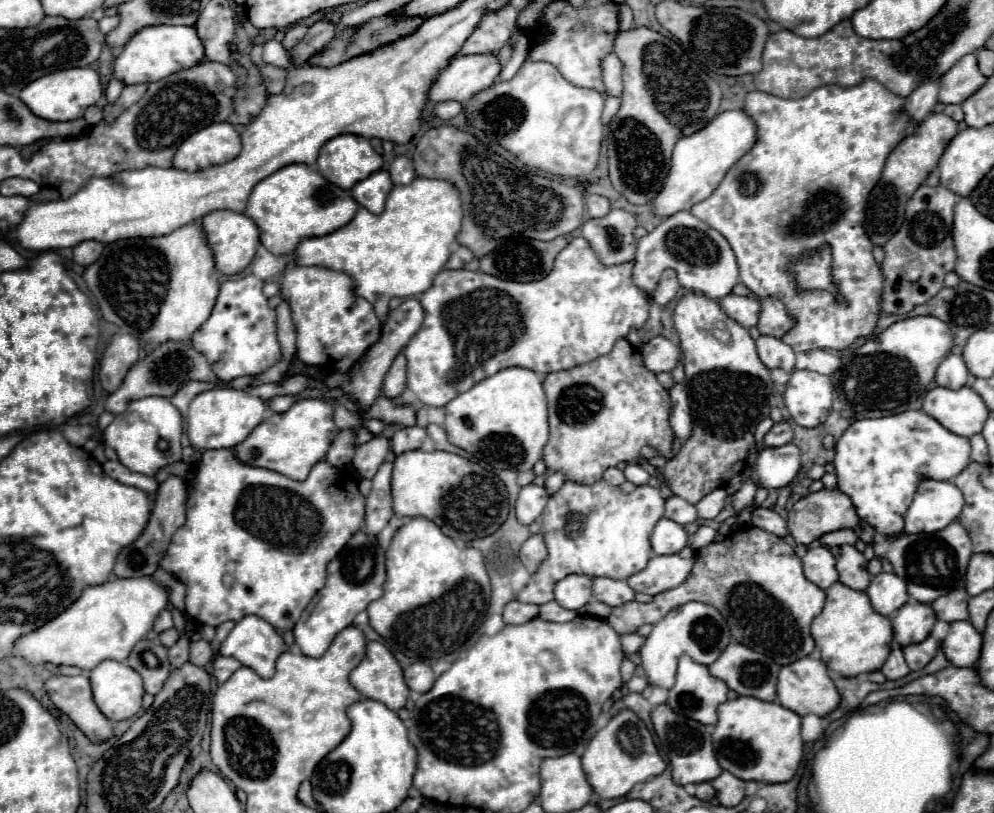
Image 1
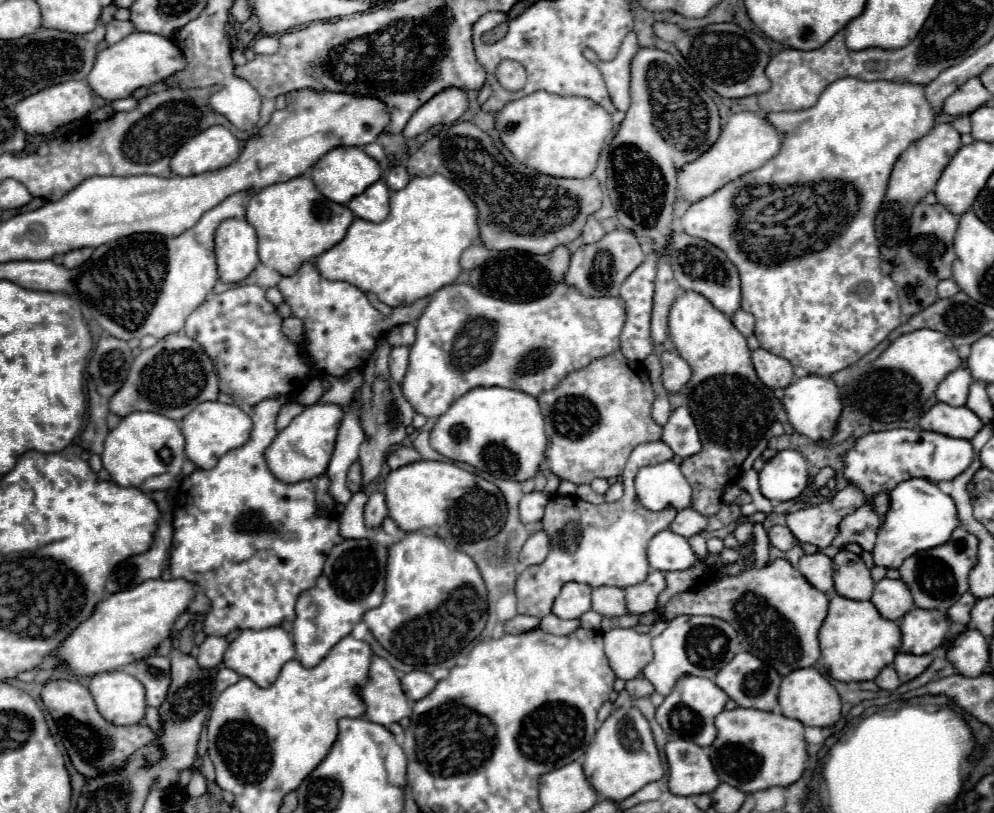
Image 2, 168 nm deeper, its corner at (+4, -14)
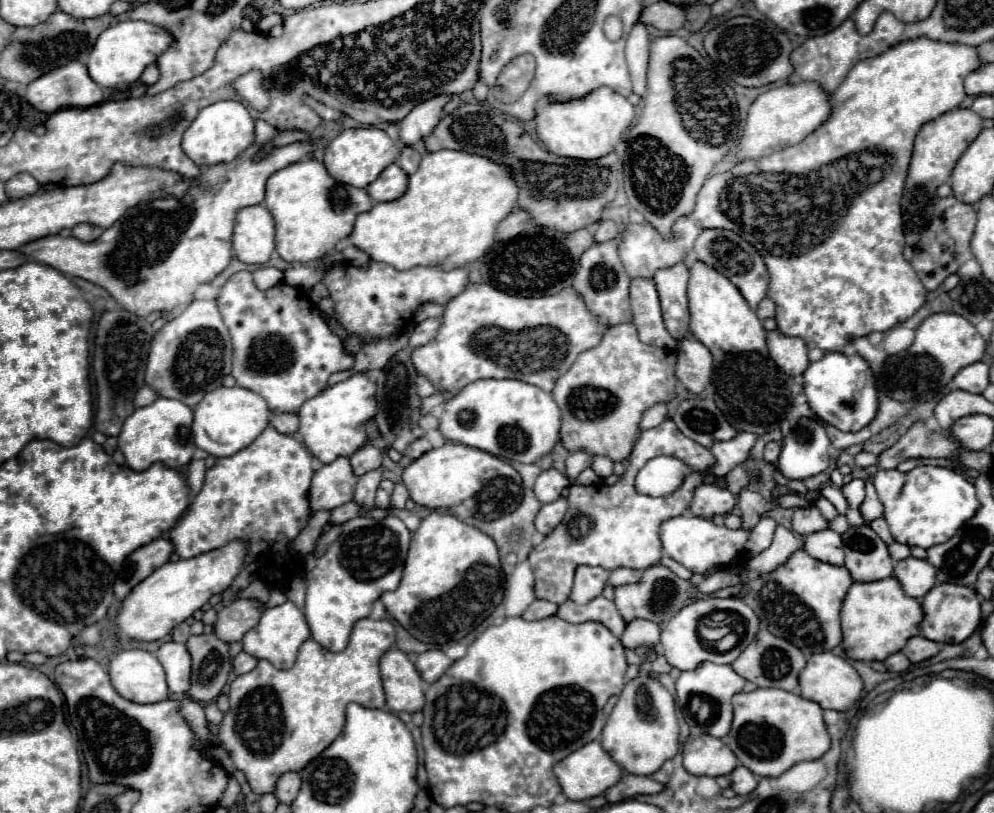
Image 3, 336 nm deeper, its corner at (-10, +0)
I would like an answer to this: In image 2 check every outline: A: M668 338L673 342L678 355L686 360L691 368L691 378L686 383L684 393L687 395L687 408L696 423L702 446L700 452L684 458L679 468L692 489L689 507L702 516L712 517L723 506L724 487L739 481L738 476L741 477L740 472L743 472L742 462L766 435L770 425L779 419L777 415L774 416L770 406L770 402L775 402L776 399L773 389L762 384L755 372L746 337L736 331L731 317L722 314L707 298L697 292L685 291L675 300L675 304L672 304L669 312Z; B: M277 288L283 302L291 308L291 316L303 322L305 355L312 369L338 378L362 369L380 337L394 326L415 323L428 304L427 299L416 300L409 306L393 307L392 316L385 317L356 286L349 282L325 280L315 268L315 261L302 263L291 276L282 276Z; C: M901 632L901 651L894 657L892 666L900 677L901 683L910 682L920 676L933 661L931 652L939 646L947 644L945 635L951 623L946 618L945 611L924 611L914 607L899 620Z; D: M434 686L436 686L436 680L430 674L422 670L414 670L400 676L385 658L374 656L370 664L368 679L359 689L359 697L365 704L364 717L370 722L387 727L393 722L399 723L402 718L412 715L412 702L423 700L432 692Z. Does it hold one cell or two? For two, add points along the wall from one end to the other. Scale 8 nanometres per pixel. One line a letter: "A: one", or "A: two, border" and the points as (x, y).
A: one
B: one
C: two, border (901, 651), (913, 654), (930, 653)
D: two, border (400, 676), (400, 686), (403, 694), (411, 703)

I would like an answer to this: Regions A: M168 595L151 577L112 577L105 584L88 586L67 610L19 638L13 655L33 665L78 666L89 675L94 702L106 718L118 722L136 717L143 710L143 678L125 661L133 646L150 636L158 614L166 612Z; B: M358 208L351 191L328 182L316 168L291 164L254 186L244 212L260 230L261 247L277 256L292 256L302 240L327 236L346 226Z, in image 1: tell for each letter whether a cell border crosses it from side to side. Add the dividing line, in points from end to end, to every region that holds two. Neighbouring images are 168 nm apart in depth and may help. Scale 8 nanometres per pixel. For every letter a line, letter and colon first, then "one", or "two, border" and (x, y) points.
A: two, border (124, 661), (103, 659), (86, 672)
B: one

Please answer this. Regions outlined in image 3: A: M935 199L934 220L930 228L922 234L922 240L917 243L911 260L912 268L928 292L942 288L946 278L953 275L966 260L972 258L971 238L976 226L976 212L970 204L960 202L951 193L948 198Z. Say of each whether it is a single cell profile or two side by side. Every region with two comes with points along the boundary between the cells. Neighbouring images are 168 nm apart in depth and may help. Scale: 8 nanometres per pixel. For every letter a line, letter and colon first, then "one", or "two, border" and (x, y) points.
A: one

